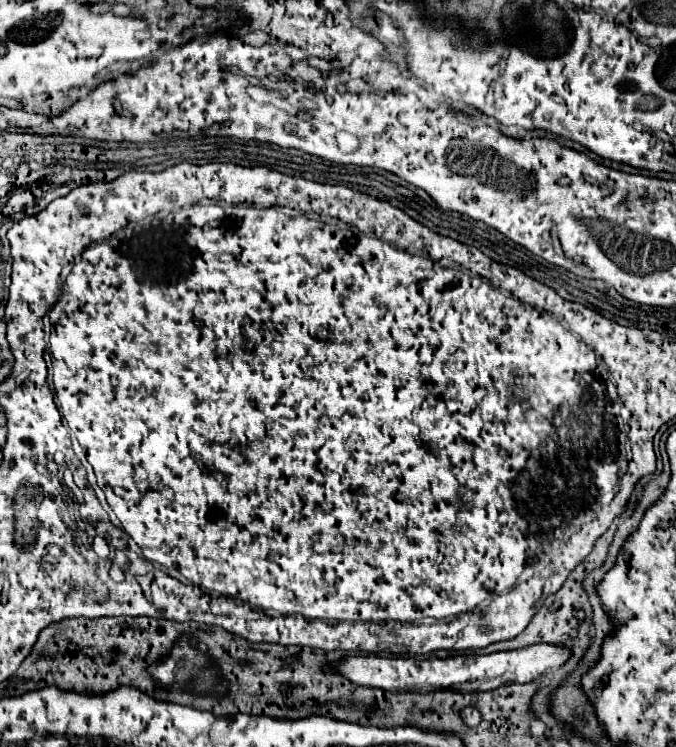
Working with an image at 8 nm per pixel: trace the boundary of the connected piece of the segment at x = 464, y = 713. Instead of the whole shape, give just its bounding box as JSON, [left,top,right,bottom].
[461,706,481,726]

